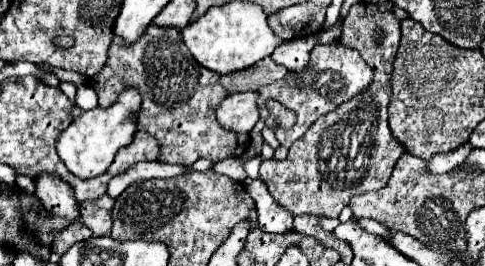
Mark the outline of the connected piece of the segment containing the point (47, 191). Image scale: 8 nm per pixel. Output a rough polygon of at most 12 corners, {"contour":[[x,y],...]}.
{"contour":[[53,173],[35,179],[35,197],[49,213],[79,219],[71,185]]}

